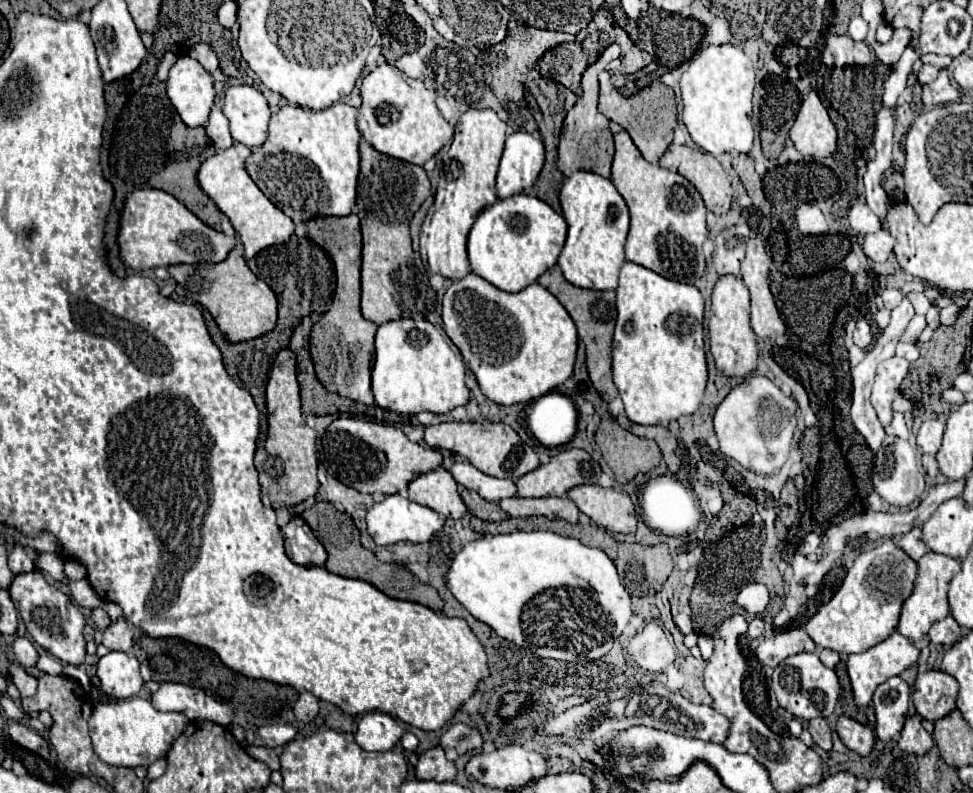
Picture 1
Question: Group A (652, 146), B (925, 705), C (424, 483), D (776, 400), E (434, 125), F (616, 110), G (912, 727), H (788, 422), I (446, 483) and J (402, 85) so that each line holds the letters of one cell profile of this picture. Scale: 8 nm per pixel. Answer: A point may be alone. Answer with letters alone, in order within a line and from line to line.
A F
B
C I
D H
E J
G

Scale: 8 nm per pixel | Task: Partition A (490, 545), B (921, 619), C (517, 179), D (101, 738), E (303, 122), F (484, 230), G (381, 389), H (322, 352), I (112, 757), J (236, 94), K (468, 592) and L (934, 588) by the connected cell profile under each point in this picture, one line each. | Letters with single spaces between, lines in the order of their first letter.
A K
B L
C
D I
E
F
G
H
J

